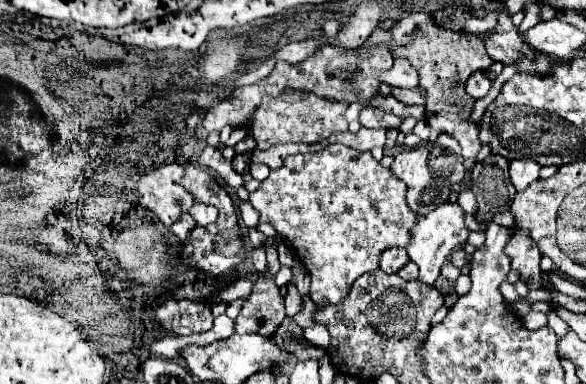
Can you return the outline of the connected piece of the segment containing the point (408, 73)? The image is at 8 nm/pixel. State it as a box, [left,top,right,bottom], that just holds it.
[380,59,418,87]

